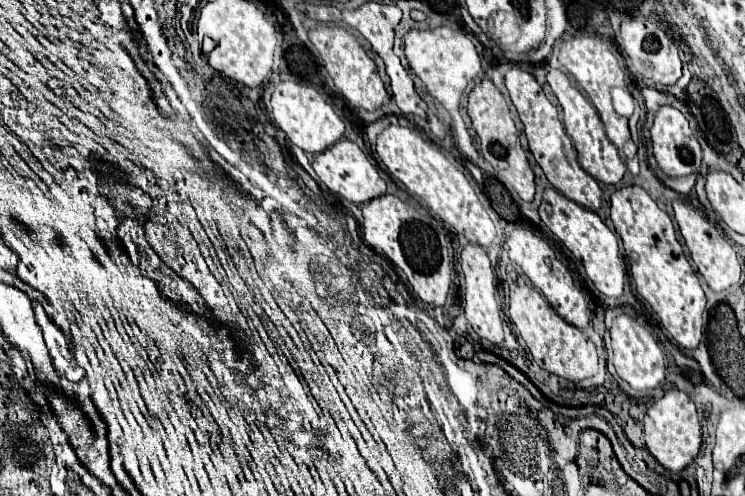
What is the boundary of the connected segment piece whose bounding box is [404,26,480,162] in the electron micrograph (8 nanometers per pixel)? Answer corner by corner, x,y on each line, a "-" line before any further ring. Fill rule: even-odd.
440,26
434,30
410,30
406,36
406,58
410,68
416,72
416,76
424,82
428,94
432,94
440,104
444,104
444,108
450,112
452,116
452,124
454,124
454,132
456,132
456,144
458,150
470,160
476,162
478,160
478,152
472,144
472,138
466,130
466,124
458,112
460,108
460,94
466,90
468,82
474,80
480,72
480,56
476,52
476,46
472,44
472,40
458,30
452,30
448,26

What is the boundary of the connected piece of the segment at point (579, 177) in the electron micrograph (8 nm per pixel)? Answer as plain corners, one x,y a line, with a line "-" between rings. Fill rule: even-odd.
512,68
506,74
506,88
510,92
510,98
518,110
518,116
524,124
524,132
528,138
528,146
530,152
534,154
536,162
540,164
540,168
544,170
548,182
562,192
566,198
578,202
584,208
590,210
600,210
602,204
602,190
598,186
598,182
582,170
582,166
578,164
578,156
576,156
576,148
572,144
572,140
568,138
562,120
558,118
558,110
550,104
550,100
544,96
540,84
536,82
536,78
520,68

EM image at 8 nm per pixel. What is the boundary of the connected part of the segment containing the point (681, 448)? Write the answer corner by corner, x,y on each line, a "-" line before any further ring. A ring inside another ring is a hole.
670,388
660,400
656,400
644,418
644,444
650,454
668,470
684,470
700,452
702,426
694,402
678,388

